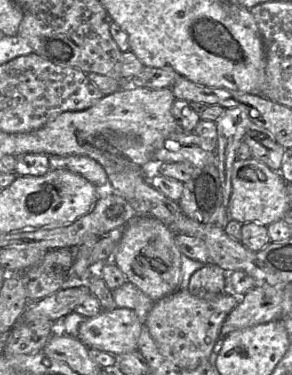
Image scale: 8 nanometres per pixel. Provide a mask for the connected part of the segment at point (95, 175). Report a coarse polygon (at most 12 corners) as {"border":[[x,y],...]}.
{"border":[[49,155],[50,170],[69,170],[102,192],[109,190],[103,166],[81,155]]}

